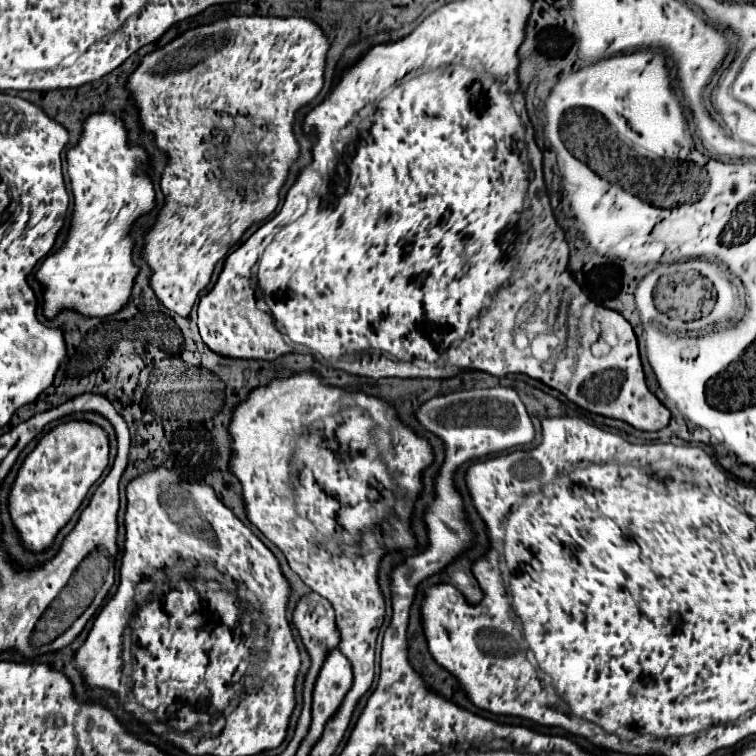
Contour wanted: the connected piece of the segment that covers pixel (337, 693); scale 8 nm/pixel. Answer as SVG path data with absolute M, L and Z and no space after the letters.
M338 650L330 652L316 680L312 704L312 728L304 742L314 744L314 740L322 736L326 720L330 720L330 716L334 716L334 712L338 710L338 704L342 704L342 696L346 696L346 690L350 690L352 680L354 674L350 668L350 660Z

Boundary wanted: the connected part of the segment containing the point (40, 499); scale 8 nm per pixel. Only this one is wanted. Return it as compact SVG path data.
M74 420L58 424L44 434L32 454L24 460L10 494L10 516L22 542L34 552L50 546L58 530L72 518L106 466L108 438L100 426Z

